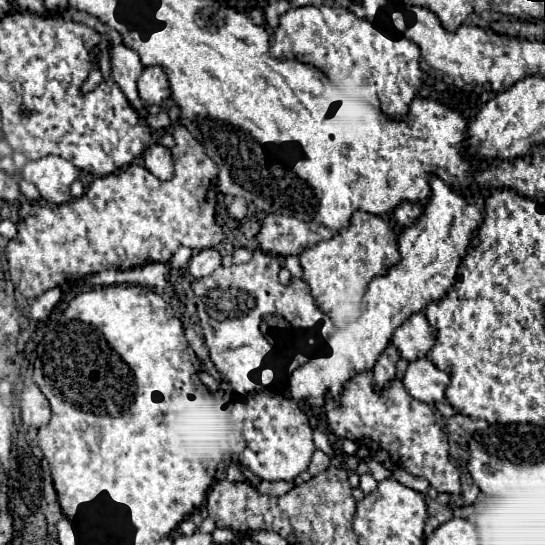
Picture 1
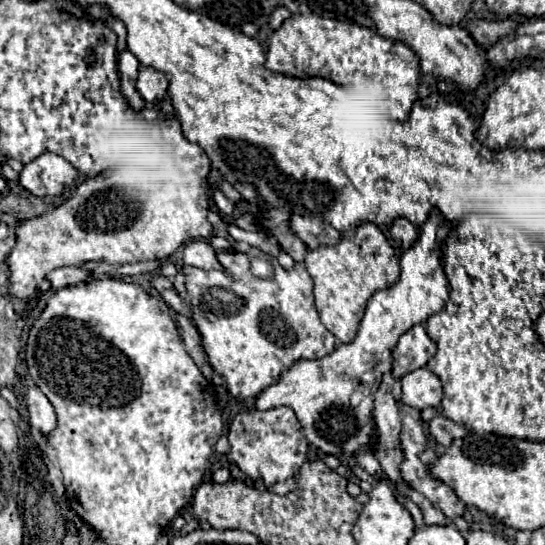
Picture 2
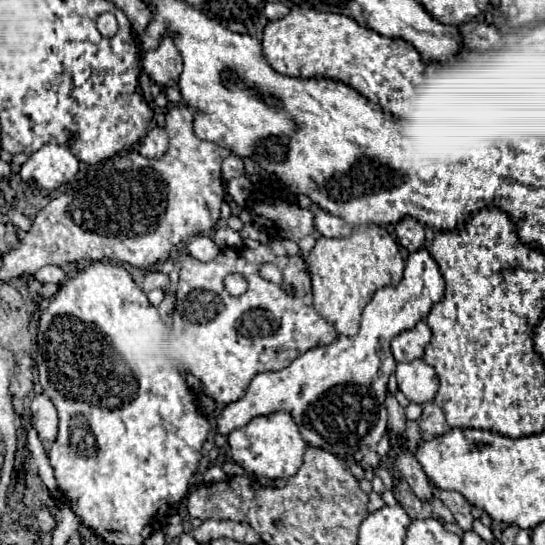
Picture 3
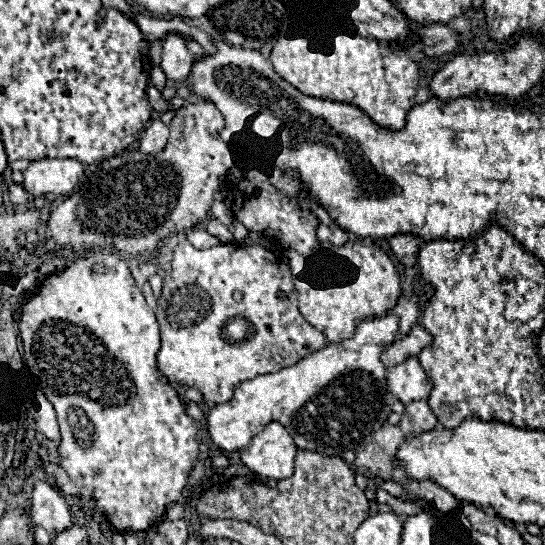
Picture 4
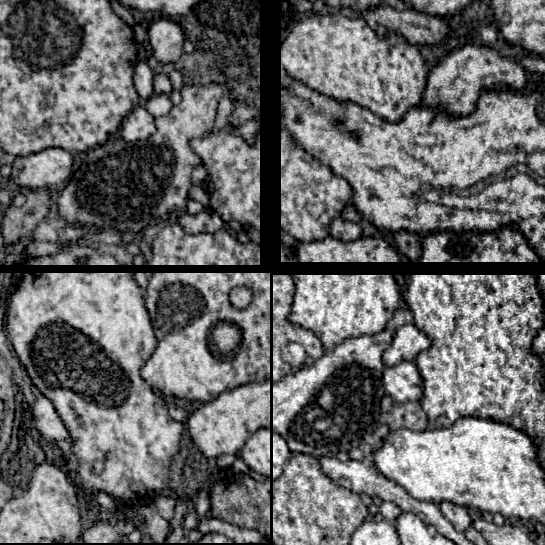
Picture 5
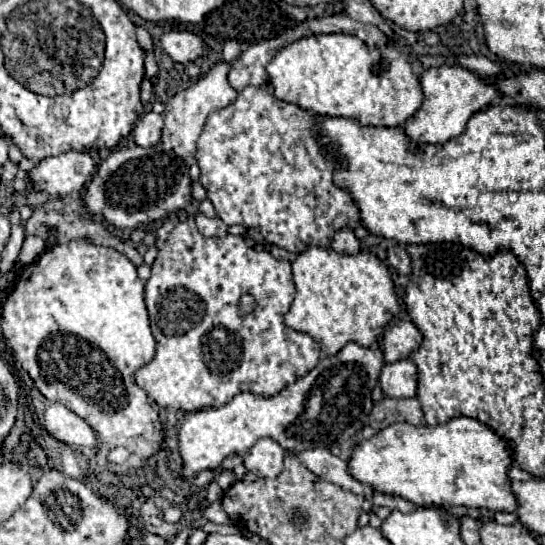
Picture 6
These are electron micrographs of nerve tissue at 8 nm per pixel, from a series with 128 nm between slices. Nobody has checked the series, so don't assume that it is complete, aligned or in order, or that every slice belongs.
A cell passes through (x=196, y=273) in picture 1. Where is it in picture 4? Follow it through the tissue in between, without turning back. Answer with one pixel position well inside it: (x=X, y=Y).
(x=200, y=239)

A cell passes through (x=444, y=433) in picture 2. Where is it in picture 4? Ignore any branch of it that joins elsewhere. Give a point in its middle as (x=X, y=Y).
(x=418, y=419)

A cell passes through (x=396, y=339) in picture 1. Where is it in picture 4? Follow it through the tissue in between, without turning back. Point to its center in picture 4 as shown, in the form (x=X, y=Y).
(x=409, y=347)

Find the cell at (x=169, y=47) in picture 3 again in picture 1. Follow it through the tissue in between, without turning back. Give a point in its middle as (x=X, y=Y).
(x=154, y=86)

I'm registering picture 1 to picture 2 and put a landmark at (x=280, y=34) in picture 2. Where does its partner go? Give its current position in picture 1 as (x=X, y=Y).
(x=283, y=28)

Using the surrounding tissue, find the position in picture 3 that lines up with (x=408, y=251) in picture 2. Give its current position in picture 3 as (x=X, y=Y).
(x=413, y=239)

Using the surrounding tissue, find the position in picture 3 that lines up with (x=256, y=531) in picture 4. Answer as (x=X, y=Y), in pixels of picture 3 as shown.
(x=253, y=529)

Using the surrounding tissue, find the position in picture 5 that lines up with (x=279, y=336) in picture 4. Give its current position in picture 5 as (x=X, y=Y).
(x=279, y=338)

